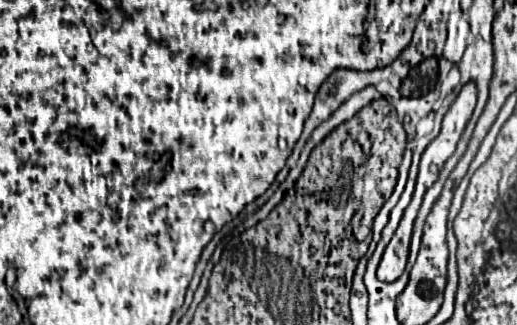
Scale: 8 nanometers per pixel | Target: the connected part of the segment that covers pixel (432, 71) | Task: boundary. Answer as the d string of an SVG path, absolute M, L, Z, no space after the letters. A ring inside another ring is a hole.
M437 56L425 58L421 64L409 70L409 76L401 82L399 92L405 98L423 96L437 86L437 78L439 78L439 58Z

